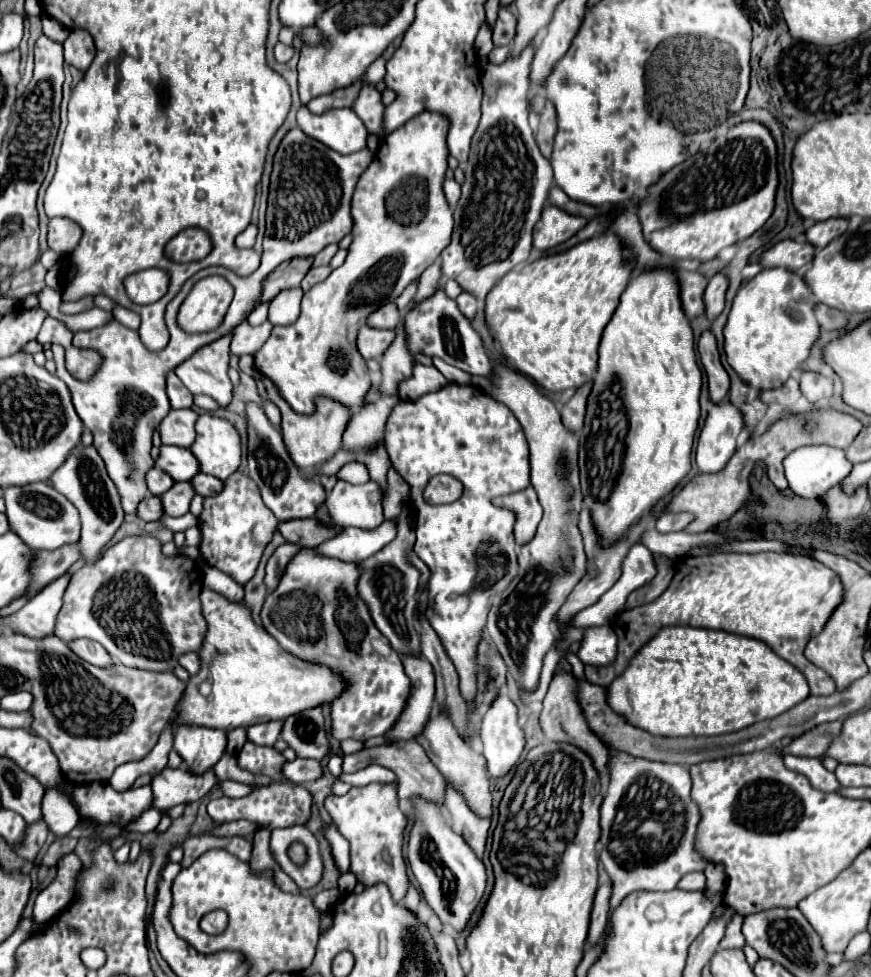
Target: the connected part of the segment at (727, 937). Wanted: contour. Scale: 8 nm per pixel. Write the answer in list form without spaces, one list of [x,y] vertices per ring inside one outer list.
[[[734,914],[734,918],[730,920],[730,924],[726,928],[724,938],[720,940],[720,948],[744,948],[746,942],[744,942],[740,928],[742,928],[742,916]]]

